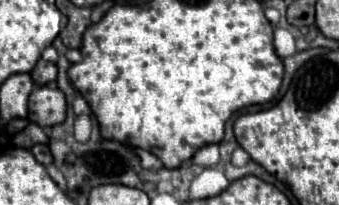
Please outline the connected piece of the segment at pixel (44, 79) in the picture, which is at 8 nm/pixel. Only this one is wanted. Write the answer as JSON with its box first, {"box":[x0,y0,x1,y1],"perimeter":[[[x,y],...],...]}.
{"box":[30,58,58,86],"perimeter":[[[40,58],[38,64],[34,66],[34,70],[32,70],[30,74],[32,74],[32,78],[34,78],[34,82],[36,82],[38,86],[44,86],[44,84],[50,84],[50,82],[56,80],[58,68],[56,68],[54,62],[46,62],[46,60]]]}

